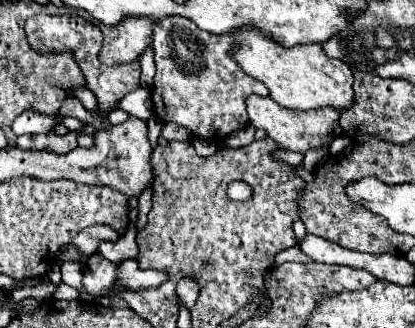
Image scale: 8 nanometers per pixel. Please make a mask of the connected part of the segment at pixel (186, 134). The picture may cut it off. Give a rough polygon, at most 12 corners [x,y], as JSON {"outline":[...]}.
{"outline":[[167,122],[161,130],[167,142],[191,140],[191,132],[185,126]]}

